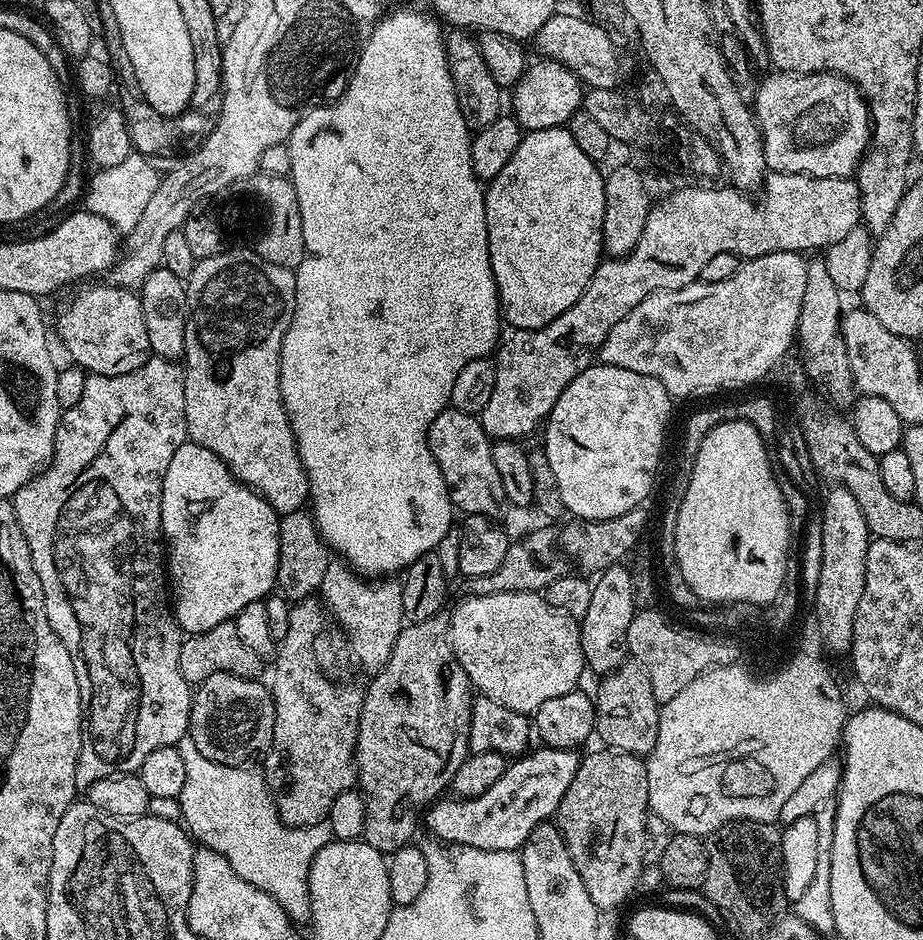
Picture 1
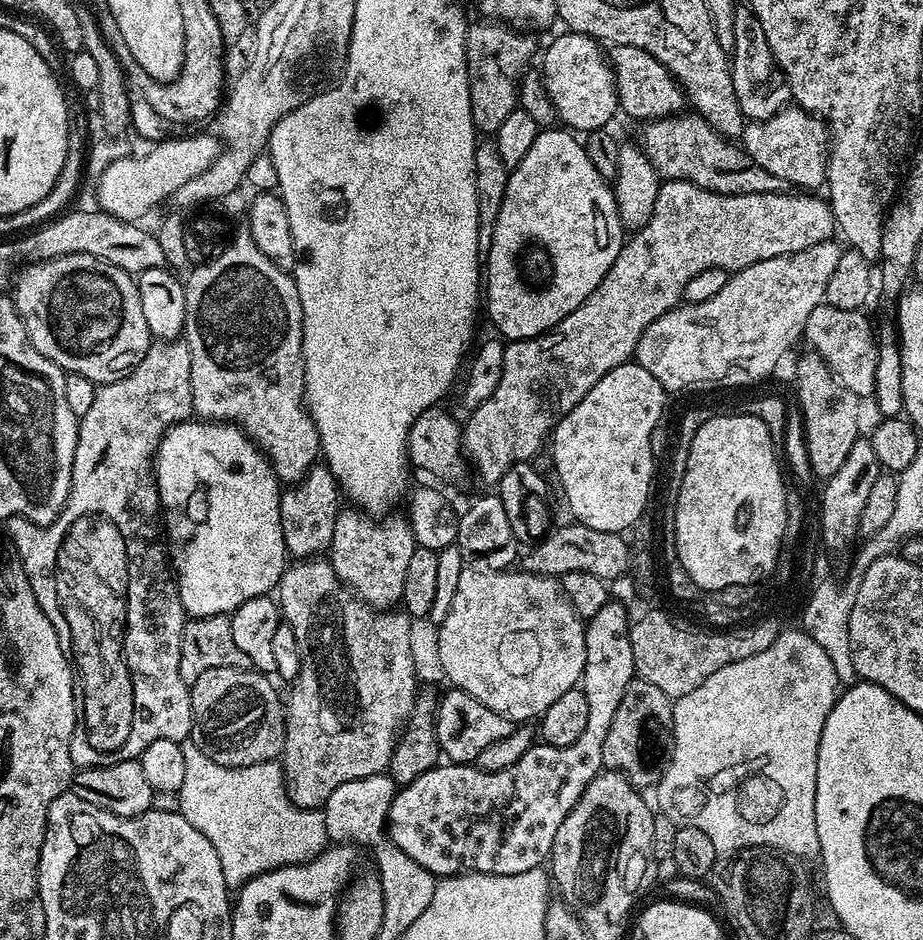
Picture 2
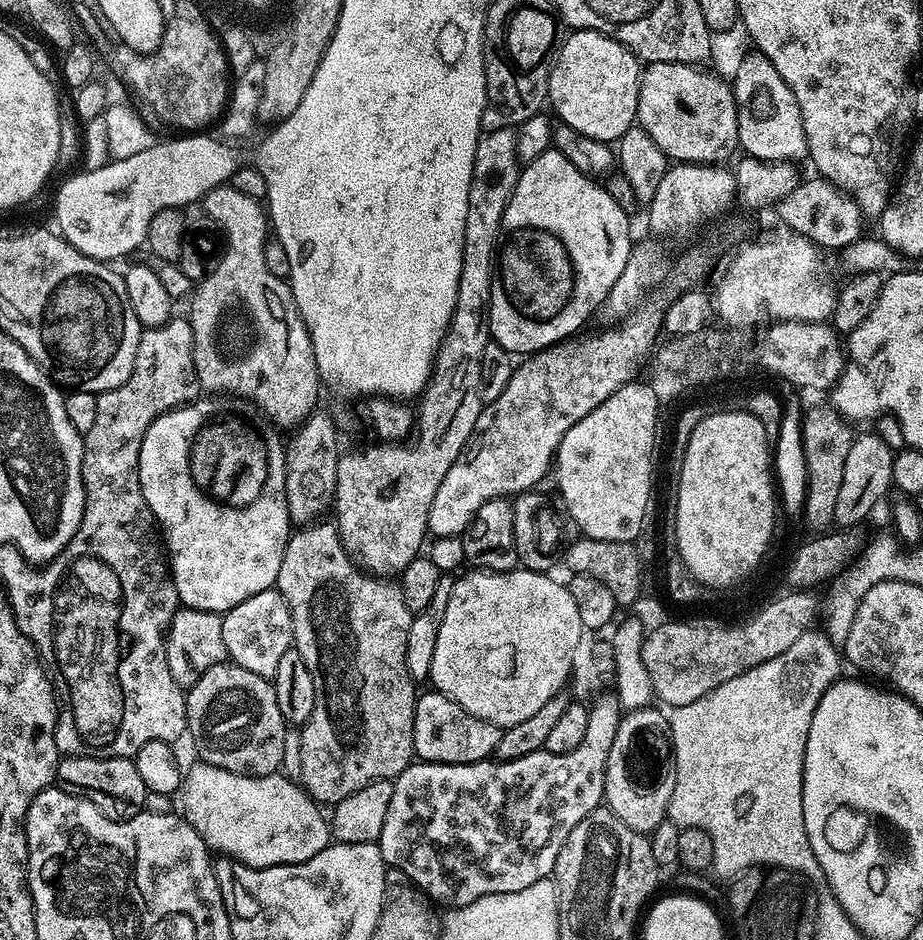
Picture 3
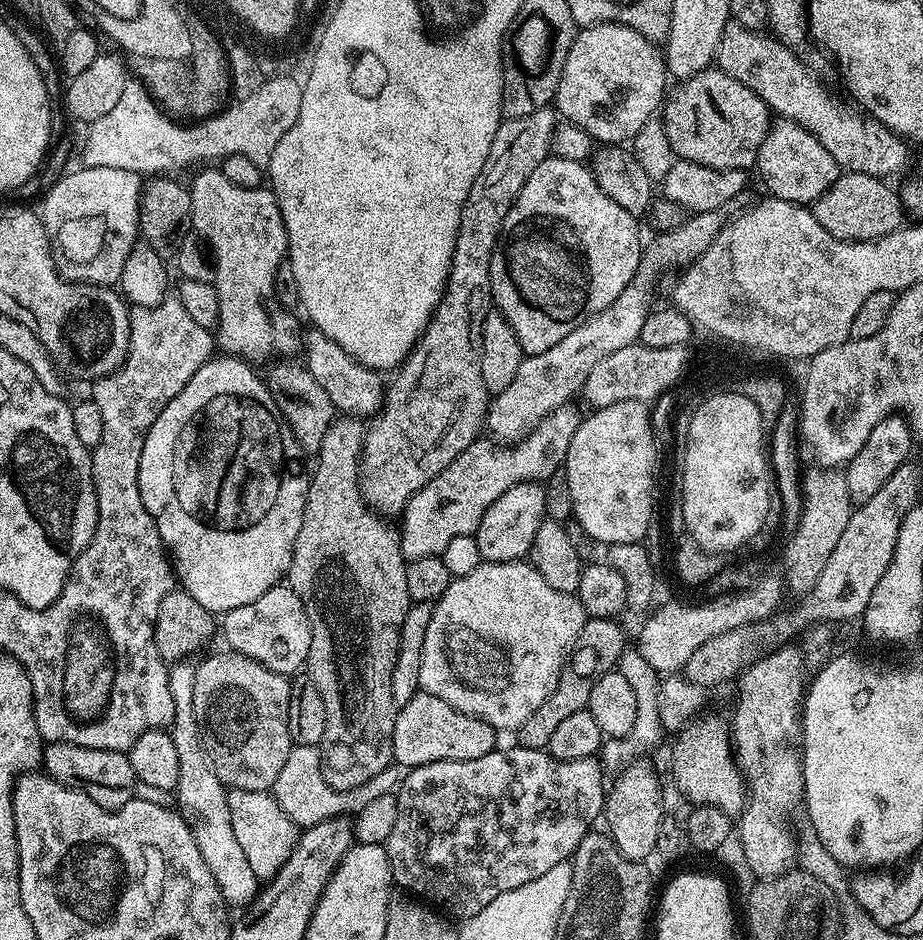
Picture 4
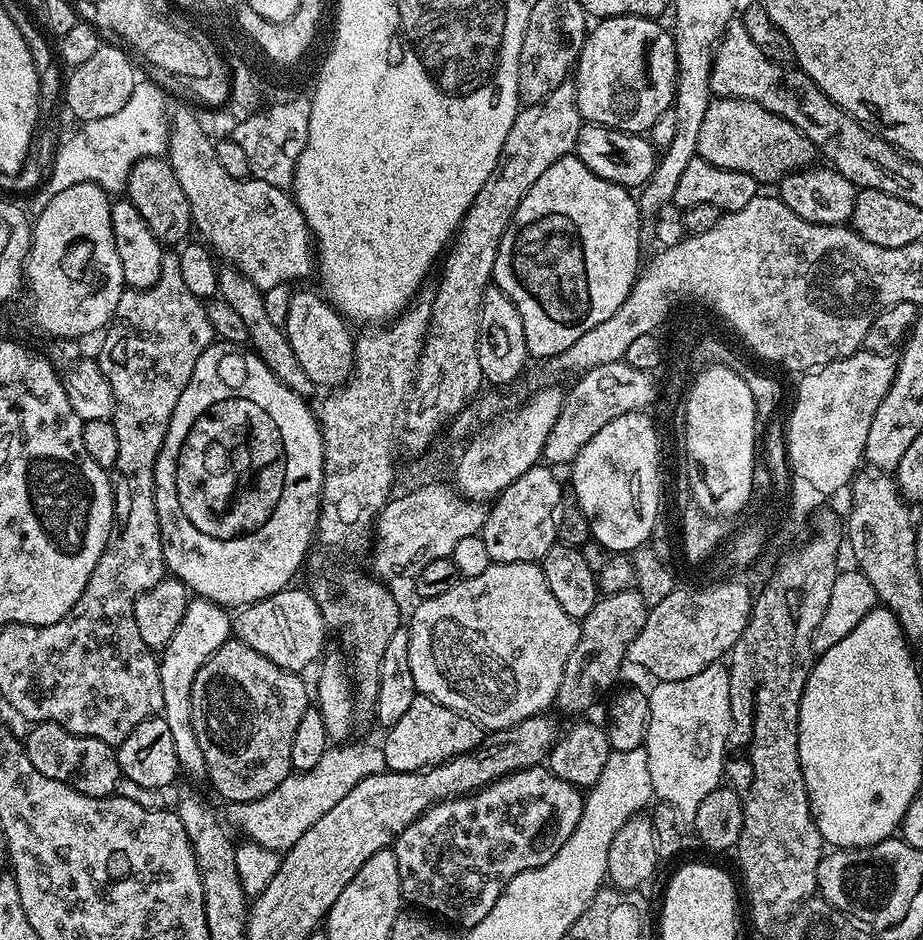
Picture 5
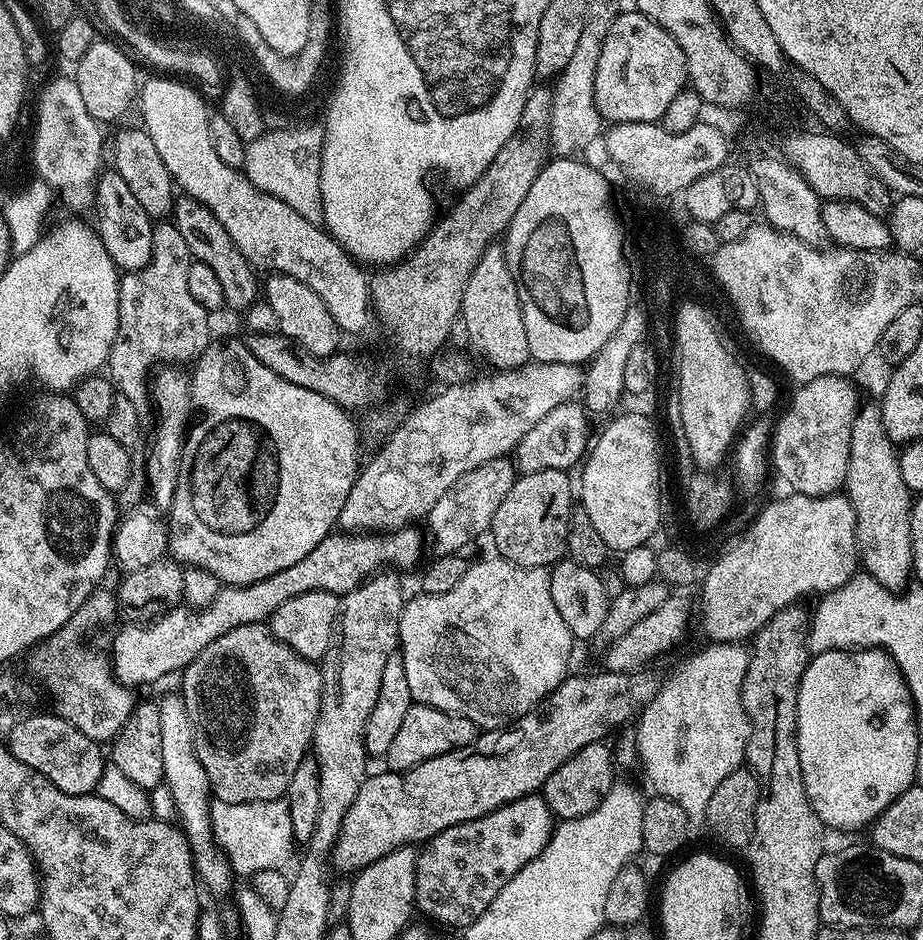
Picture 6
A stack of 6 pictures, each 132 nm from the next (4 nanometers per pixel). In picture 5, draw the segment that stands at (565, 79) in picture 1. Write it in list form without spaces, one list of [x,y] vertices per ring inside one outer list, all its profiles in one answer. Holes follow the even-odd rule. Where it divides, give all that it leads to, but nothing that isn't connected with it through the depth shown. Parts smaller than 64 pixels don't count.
[[[606,16],[599,22],[591,25],[590,31],[584,37],[584,45],[580,51],[580,56],[576,60],[574,69],[574,83],[576,86],[576,105],[580,111],[581,121],[590,124],[601,124],[607,128],[613,128],[619,132],[635,132],[637,134],[647,133],[650,126],[654,126],[654,121],[662,115],[663,112],[669,111],[673,107],[676,99],[676,41],[673,33],[668,32],[660,25],[659,19],[650,16]]]

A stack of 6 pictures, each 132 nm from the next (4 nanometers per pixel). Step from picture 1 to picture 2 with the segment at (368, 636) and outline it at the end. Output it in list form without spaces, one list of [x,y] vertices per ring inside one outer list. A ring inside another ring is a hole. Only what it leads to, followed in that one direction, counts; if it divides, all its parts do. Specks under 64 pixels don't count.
[[[355,506],[341,507],[338,518],[334,522],[332,546],[326,553],[334,574],[338,574],[340,581],[355,592],[359,600],[366,601],[369,606],[377,610],[395,609],[403,601],[406,569],[418,546],[416,535],[412,533],[412,525],[408,523],[407,519],[388,519],[392,518],[377,518]]]

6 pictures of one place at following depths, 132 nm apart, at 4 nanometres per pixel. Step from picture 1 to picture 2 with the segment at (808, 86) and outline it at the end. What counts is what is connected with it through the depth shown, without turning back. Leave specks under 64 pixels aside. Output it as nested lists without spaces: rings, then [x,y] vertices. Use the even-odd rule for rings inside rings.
[[[789,106],[765,120],[745,123],[742,147],[754,162],[758,162],[758,166],[762,166],[762,170],[782,178],[785,185],[800,190],[816,190],[828,179],[828,126],[819,116],[802,107]]]

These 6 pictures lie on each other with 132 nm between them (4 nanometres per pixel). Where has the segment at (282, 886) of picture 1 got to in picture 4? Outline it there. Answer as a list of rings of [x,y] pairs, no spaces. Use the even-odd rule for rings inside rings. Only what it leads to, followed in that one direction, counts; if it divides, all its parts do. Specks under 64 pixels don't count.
[[[233,789],[228,794],[232,816],[233,832],[236,840],[252,868],[259,878],[271,878],[286,862],[298,839],[298,828],[290,817],[279,807],[275,797],[268,792],[238,791]]]

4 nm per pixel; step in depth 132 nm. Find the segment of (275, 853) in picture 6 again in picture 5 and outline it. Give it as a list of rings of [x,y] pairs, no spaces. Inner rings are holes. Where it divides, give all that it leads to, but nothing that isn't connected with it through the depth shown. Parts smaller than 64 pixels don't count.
[[[377,743],[351,744],[329,747],[318,765],[308,772],[286,777],[270,794],[262,798],[241,804],[229,803],[227,823],[232,823],[253,844],[279,852],[288,851],[310,826],[318,822],[335,803],[340,802],[358,782],[387,771],[383,747]]]

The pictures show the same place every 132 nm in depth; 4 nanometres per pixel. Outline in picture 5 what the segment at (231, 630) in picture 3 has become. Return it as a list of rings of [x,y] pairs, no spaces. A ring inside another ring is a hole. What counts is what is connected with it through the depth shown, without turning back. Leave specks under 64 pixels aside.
[[[289,586],[273,596],[262,598],[253,604],[245,604],[235,613],[232,632],[235,639],[241,640],[250,650],[258,650],[262,658],[270,658],[278,666],[297,674],[303,673],[321,659],[325,651],[324,632],[326,625],[318,602],[307,587]]]

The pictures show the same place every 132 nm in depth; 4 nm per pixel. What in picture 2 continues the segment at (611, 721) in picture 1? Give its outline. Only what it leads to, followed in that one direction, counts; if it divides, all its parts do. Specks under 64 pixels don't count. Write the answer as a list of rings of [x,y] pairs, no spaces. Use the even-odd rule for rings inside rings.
[[[633,678],[630,686],[626,686],[626,694],[622,694],[618,710],[614,710],[614,722],[610,722],[606,742],[602,742],[604,768],[620,772],[636,788],[651,789],[658,780],[658,766],[667,761],[672,750],[673,703],[673,697],[662,694],[658,686]]]

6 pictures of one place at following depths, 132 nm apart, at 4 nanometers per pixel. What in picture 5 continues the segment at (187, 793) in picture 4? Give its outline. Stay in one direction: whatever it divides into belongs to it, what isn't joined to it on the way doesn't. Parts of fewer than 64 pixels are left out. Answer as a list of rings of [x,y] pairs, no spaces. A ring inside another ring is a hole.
[[[193,597],[189,599],[186,613],[167,646],[161,649],[159,663],[159,681],[162,682],[163,717],[173,735],[174,750],[178,755],[181,771],[190,776],[206,774],[205,758],[202,748],[194,734],[192,720],[192,692],[194,678],[198,670],[232,636],[232,616],[223,605],[213,600]]]

